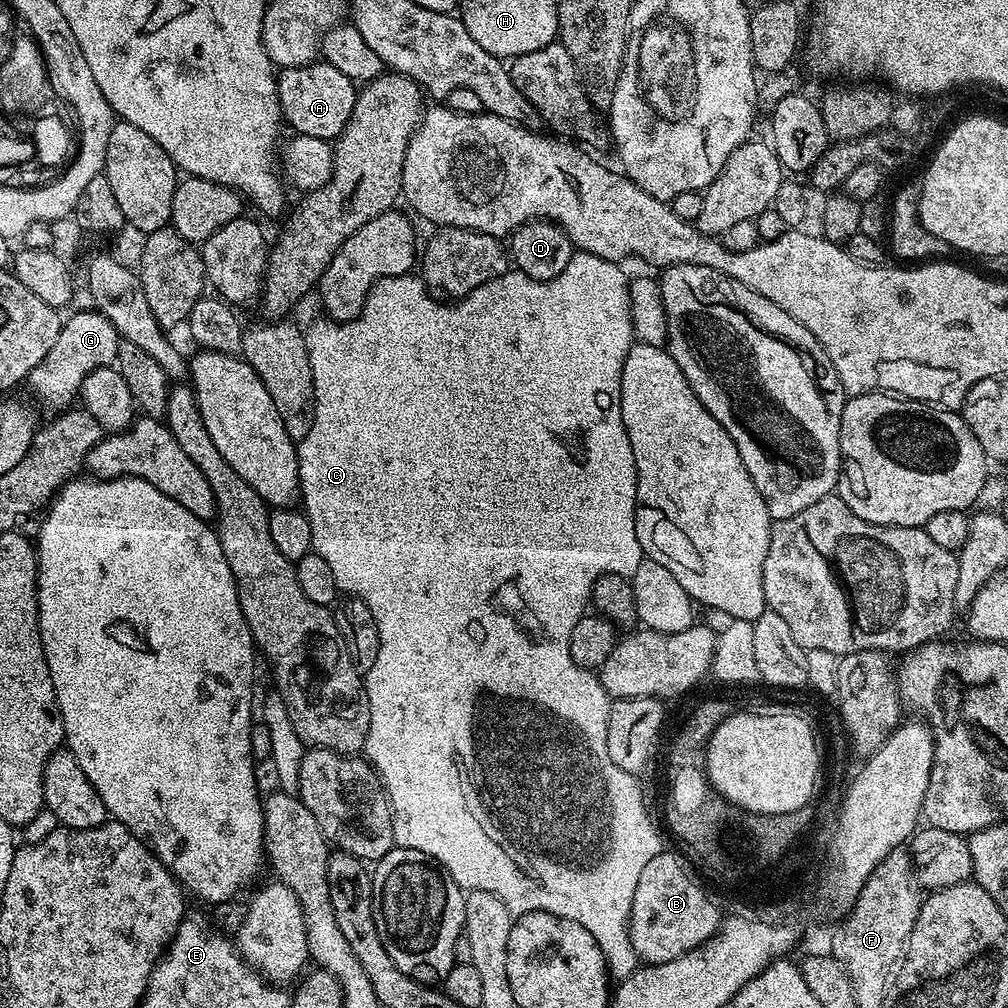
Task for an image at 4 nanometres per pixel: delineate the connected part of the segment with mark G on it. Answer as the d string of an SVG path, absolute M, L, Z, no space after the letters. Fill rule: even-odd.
M76 312L69 320L67 317L61 323L58 342L54 342L50 354L46 354L46 358L38 362L38 366L34 366L26 381L27 387L32 387L33 394L46 407L56 408L52 410L67 409L79 397L86 374L90 374L96 368L115 365L120 347L120 331L101 312Z

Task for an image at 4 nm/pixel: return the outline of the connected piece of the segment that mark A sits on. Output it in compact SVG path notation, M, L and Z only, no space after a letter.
M323 62L286 68L277 75L276 85L284 124L292 127L293 133L332 142L342 134L346 122L350 122L358 88L342 70L334 70L334 66Z

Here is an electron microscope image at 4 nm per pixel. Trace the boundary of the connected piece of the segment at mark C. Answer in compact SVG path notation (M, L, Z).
M573 251L570 262L562 274L553 280L535 280L525 272L509 270L498 278L478 286L466 298L457 299L452 304L436 304L433 293L426 287L423 279L416 274L403 276L387 276L377 282L370 290L359 316L353 320L338 321L321 318L313 322L304 332L306 350L310 358L310 370L314 378L314 422L310 426L310 434L298 442L296 457L298 458L298 474L300 475L300 500L302 512L307 516L312 535L311 551L319 554L334 570L334 582L338 582L341 593L345 597L355 598L370 606L370 614L374 614L374 622L378 622L378 658L368 672L363 673L364 689L368 695L370 710L370 726L368 737L364 743L363 755L367 757L376 775L379 776L388 801L392 807L394 822L394 838L396 847L422 850L439 864L443 864L445 872L454 878L460 888L468 892L489 892L500 899L513 914L525 912L549 912L558 918L570 918L570 922L578 922L590 930L594 942L604 955L609 973L613 977L623 978L636 971L638 957L630 942L628 919L634 902L634 890L638 886L638 878L642 878L642 870L650 863L650 858L662 851L660 832L652 825L652 816L644 805L644 792L635 775L614 766L610 762L610 746L606 746L606 726L610 722L612 700L608 691L602 686L599 675L591 668L579 668L570 658L570 634L574 634L574 626L589 611L592 598L592 587L599 576L608 572L630 574L638 570L638 566L646 557L638 542L636 533L636 467L634 466L634 450L630 450L630 438L626 434L626 426L622 422L620 395L622 394L622 366L626 362L626 354L634 343L632 331L632 295L628 293L629 277L619 263L606 258L598 258L589 252Z

